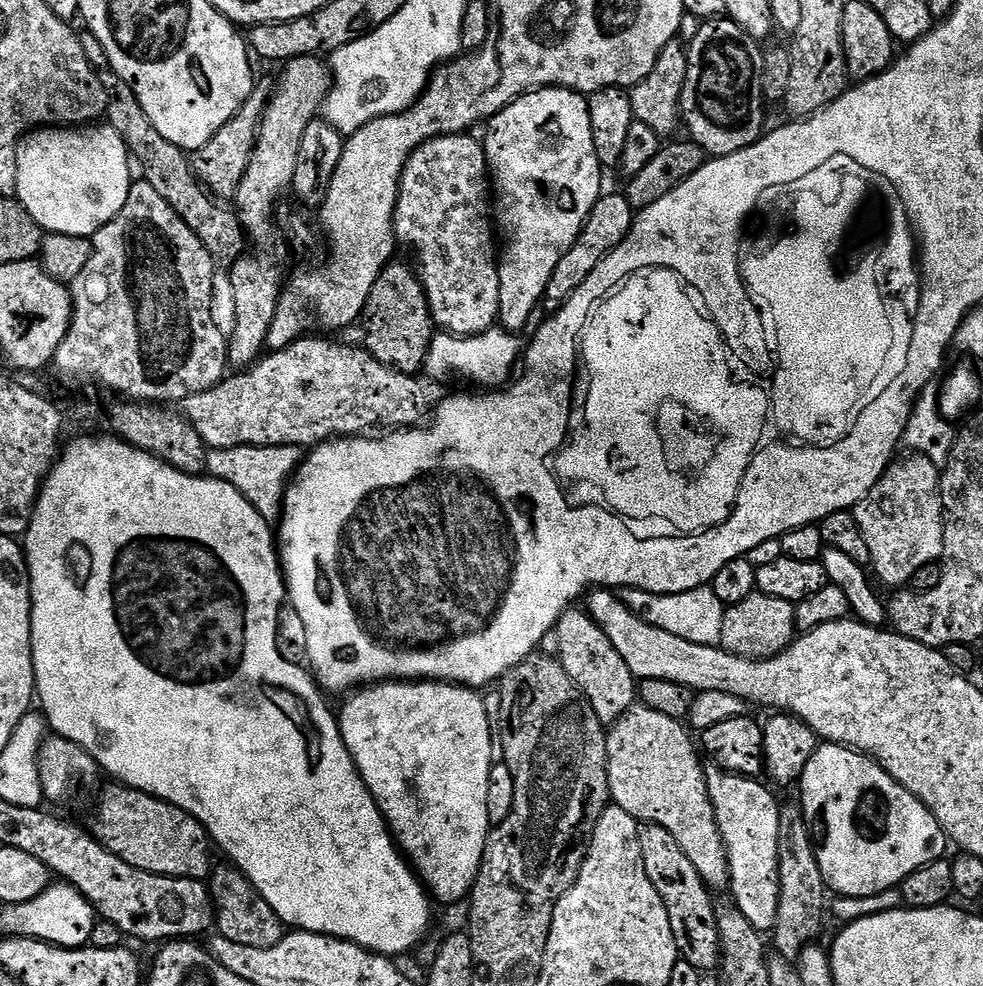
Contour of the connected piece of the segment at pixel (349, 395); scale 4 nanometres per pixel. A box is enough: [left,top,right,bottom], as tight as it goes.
[182,338,430,449]

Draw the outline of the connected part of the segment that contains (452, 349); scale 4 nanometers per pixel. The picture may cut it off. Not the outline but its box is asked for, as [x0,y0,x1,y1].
[423,326,526,390]

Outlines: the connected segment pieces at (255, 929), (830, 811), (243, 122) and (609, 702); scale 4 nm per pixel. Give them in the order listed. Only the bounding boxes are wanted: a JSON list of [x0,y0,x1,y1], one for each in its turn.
[[207,867,286,950],[798,743,950,898],[191,83,269,202],[554,606,638,726]]

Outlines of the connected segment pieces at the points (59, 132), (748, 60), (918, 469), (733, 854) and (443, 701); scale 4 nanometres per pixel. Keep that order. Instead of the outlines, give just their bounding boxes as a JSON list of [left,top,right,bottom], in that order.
[[15,122,134,237],[680,18,766,158],[854,454,946,590],[704,766,781,934],[338,682,494,904]]

